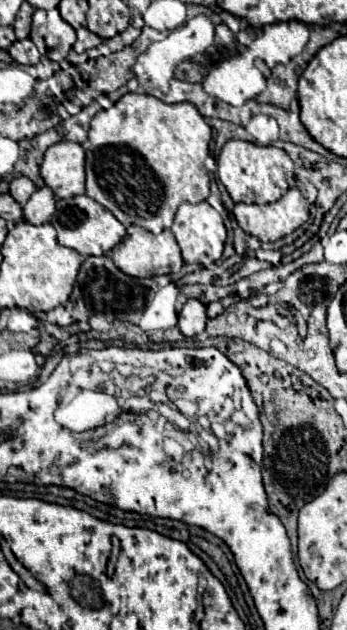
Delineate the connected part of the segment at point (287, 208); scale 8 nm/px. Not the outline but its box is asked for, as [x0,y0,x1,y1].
[234,187,308,241]

